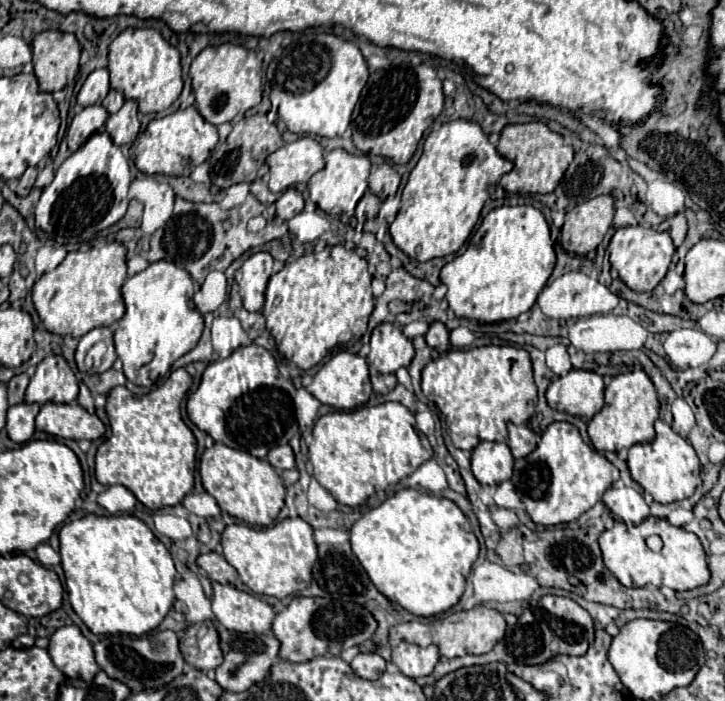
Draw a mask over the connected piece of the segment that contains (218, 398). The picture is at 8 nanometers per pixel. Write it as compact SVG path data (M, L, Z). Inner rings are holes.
M254 343L238 347L226 359L214 361L204 369L198 389L188 395L186 413L214 441L248 451L258 459L264 459L272 447L288 443L298 431L292 399L278 385L276 361L270 351Z

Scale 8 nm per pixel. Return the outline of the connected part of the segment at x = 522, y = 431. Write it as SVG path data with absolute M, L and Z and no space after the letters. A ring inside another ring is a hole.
M508 423L508 447L510 447L510 451L512 451L512 455L516 459L526 457L536 447L534 431L530 427L526 427L526 425Z

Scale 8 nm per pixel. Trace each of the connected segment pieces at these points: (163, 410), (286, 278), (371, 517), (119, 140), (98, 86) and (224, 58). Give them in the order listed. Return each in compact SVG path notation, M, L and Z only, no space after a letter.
M184 367L174 369L170 377L146 395L134 395L126 387L114 387L108 393L106 415L112 435L96 453L96 479L102 485L124 485L148 509L172 507L194 487L196 437L182 421L180 403L192 385Z
M328 245L322 251L312 251L304 253L302 257L296 257L290 265L286 263L282 271L270 277L262 311L266 317L266 327L272 333L278 351L300 369L310 369L320 363L332 349L354 345L366 333L368 319L374 309L370 281L372 275L368 271L366 259L358 257L358 253L346 245Z
M400 489L382 505L364 513L350 529L350 545L378 591L390 601L402 605L406 611L422 617L444 613L458 603L464 593L472 563L478 557L478 539L458 505L446 497L416 489Z
M134 99L126 101L118 113L108 117L106 131L110 133L110 137L116 145L130 145L140 131L138 103Z
M96 69L88 75L86 83L82 85L80 93L78 93L78 105L86 107L86 105L96 105L102 103L104 97L110 91L110 75L108 69Z
M224 43L220 47L206 47L190 65L192 89L196 95L196 109L212 123L220 125L232 121L238 113L244 113L262 99L262 67L254 51L240 45Z

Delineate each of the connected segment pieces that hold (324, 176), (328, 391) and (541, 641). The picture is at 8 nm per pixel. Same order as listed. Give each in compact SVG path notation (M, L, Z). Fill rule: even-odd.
M334 149L324 155L326 167L312 175L308 181L310 199L328 215L352 213L360 201L360 197L368 189L368 175L370 175L370 159L366 155L352 155L344 149Z
M340 351L340 353L332 355L322 365L322 369L314 375L314 379L306 387L306 391L312 393L320 403L330 405L334 409L344 409L344 411L354 409L354 407L362 405L364 401L368 401L368 397L372 395L372 385L370 385L370 377L368 377L368 363L360 355Z
M544 595L536 603L536 607L526 609L518 617L516 627L510 629L510 633L504 639L504 645L518 665L538 665L558 653L584 655L592 641L594 641L594 625L592 617L584 607L580 607L576 601L568 597Z

